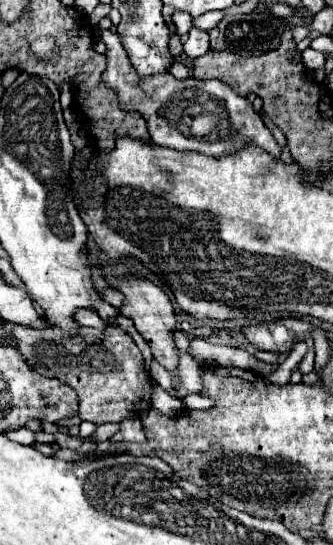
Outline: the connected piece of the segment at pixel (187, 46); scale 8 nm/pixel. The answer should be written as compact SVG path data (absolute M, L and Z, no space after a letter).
M192 28L188 40L184 42L184 52L188 54L188 58L194 60L194 58L206 54L208 50L210 50L210 46L208 46L208 34L204 30Z

